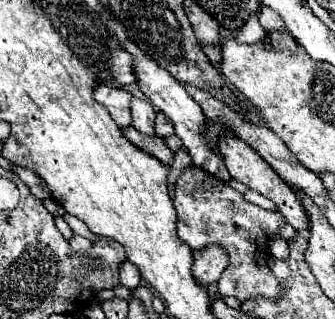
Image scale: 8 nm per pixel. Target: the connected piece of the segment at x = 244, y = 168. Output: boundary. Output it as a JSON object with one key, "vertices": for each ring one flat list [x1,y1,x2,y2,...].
{"vertices":[[220,136,218,150,220,150,220,154,222,154,224,162,226,162,226,168,228,168,230,176,232,176,234,180,244,182,244,184,250,186,252,190,256,190,256,192,260,192,262,196,274,200,276,206,278,206,278,212,282,212,282,214,286,216,286,220,288,220,288,224,290,224,292,228,296,228,296,230,306,230,306,228,308,228,306,212,304,212,300,200,296,198,294,190,268,166,268,162,266,162,264,158,260,158,260,154,258,154,254,148,250,148,244,140,238,140,236,136]]}

